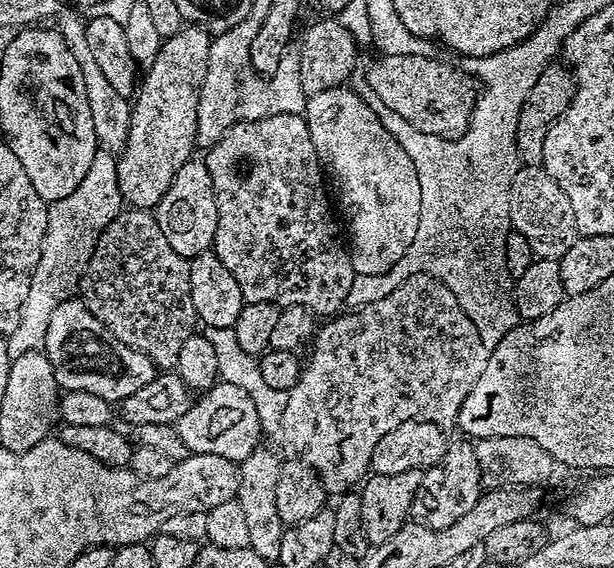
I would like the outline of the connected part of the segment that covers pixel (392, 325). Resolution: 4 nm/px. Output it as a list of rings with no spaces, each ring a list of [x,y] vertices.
[[[425,274],[409,276],[400,286],[396,286],[396,290],[392,290],[392,294],[384,294],[384,298],[376,302],[368,302],[362,308],[343,311],[327,319],[323,324],[326,325],[323,328],[321,325],[313,337],[314,353],[311,354],[310,361],[308,359],[305,361],[302,377],[298,379],[297,386],[291,392],[286,393],[286,405],[282,411],[280,428],[281,431],[286,431],[287,442],[299,452],[295,453],[321,477],[322,485],[326,487],[327,493],[341,494],[351,491],[367,479],[372,462],[372,450],[376,450],[376,442],[380,442],[384,434],[396,430],[400,422],[423,420],[432,422],[443,430],[450,430],[450,427],[453,429],[457,425],[460,408],[464,406],[464,398],[468,398],[472,386],[480,382],[480,374],[484,374],[484,366],[488,366],[490,349],[484,346],[472,318],[464,314],[460,302],[456,302],[456,294],[452,294],[452,290],[448,290],[448,286],[440,283],[435,276]]]

